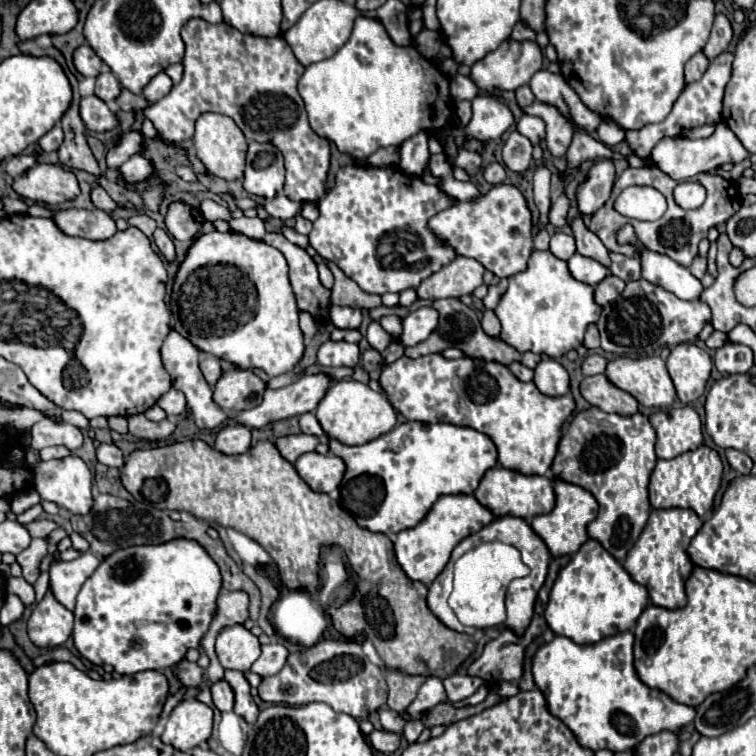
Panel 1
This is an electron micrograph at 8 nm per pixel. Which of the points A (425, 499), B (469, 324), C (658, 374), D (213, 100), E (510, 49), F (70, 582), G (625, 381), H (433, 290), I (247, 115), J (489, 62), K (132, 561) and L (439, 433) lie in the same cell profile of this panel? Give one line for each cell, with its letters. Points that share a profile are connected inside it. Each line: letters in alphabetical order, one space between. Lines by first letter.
A L
B
C G
D I
E J
F
H
K

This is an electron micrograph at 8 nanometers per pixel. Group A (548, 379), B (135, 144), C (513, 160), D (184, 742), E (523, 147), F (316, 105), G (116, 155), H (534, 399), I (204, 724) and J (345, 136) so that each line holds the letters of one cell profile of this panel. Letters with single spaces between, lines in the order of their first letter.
A
B G
C E
D I
F J
H

